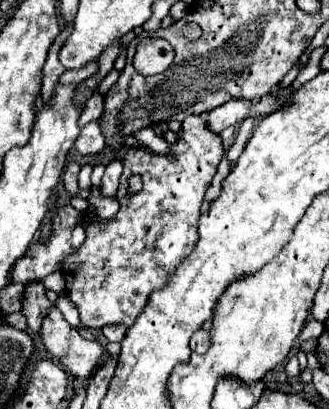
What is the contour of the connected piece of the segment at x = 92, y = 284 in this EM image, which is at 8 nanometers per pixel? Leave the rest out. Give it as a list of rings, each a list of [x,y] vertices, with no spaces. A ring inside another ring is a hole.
[[[188,116],[182,120],[182,130],[178,132],[178,142],[170,146],[170,152],[174,160],[166,158],[164,154],[144,150],[138,146],[128,148],[124,154],[124,172],[120,176],[120,186],[116,192],[116,198],[120,202],[120,210],[114,218],[102,220],[94,212],[84,212],[84,230],[86,230],[86,242],[62,262],[62,274],[66,280],[66,294],[72,300],[72,304],[80,312],[80,324],[90,330],[100,330],[106,324],[134,324],[138,318],[138,312],[146,306],[146,300],[154,288],[162,288],[166,284],[170,272],[178,268],[178,264],[192,252],[196,240],[198,240],[198,218],[200,218],[200,206],[204,202],[204,194],[218,170],[218,164],[224,158],[224,146],[220,134],[212,132],[202,116]],[[132,174],[140,174],[144,180],[144,188],[132,196],[126,198],[128,190],[128,178]]]

